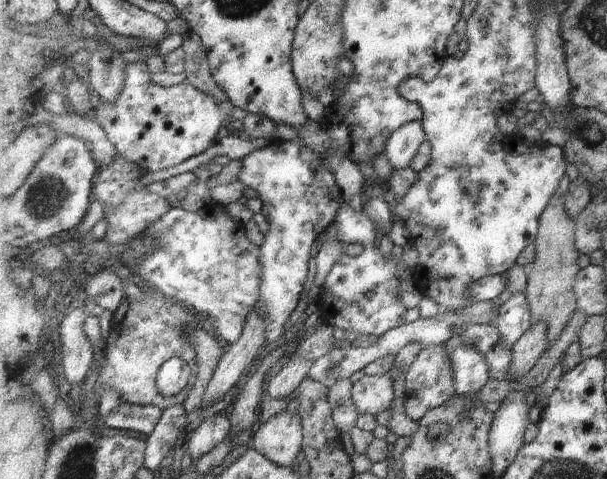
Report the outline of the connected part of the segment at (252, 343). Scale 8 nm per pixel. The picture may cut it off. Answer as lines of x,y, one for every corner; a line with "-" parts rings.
254,308
240,340
236,344
232,344
225,355
220,357
216,373
207,387
203,407
210,406
216,401
222,401
224,395
240,381
240,377
246,371
246,366
254,361
254,357
259,354
260,347
263,347
264,343
268,343
264,325
266,325
266,321
258,313
258,309

